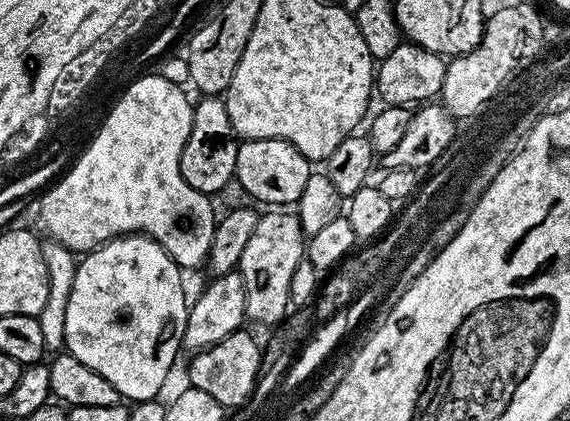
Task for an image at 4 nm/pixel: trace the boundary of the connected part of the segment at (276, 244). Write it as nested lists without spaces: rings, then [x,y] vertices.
[[[273,209],[270,215],[262,214],[255,225],[255,233],[251,233],[251,241],[247,241],[247,249],[243,249],[243,257],[239,270],[243,277],[243,285],[247,293],[246,316],[257,323],[276,325],[285,318],[290,310],[289,290],[291,276],[295,274],[295,265],[307,255],[307,236],[297,220],[296,214],[285,209]]]

